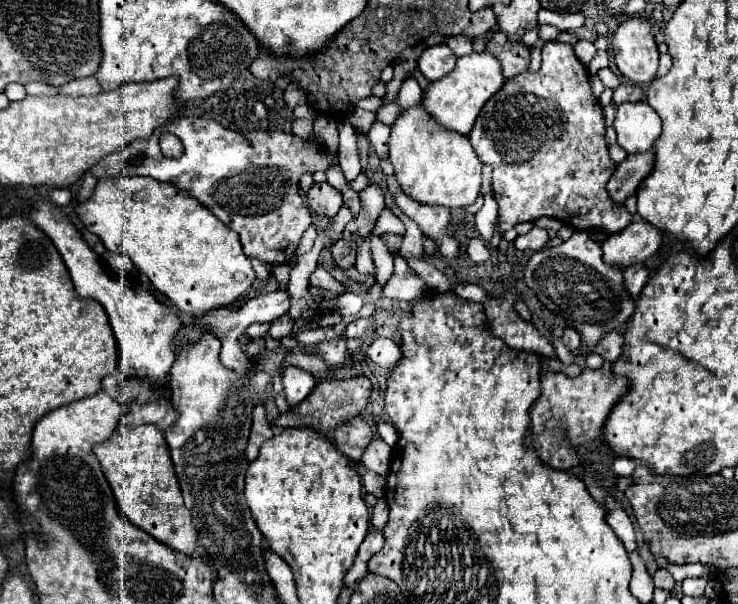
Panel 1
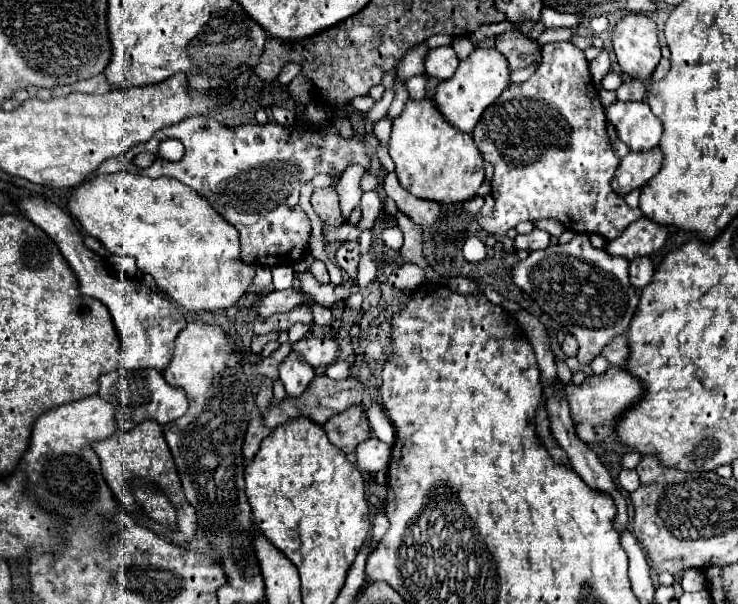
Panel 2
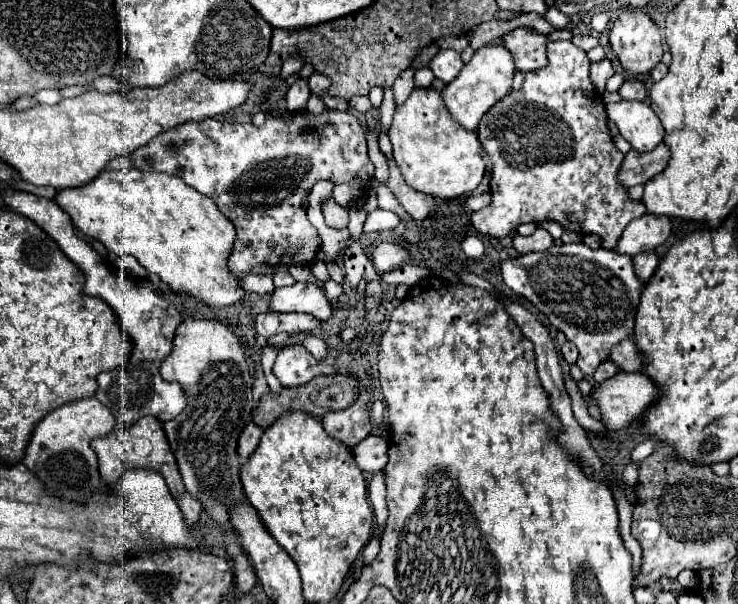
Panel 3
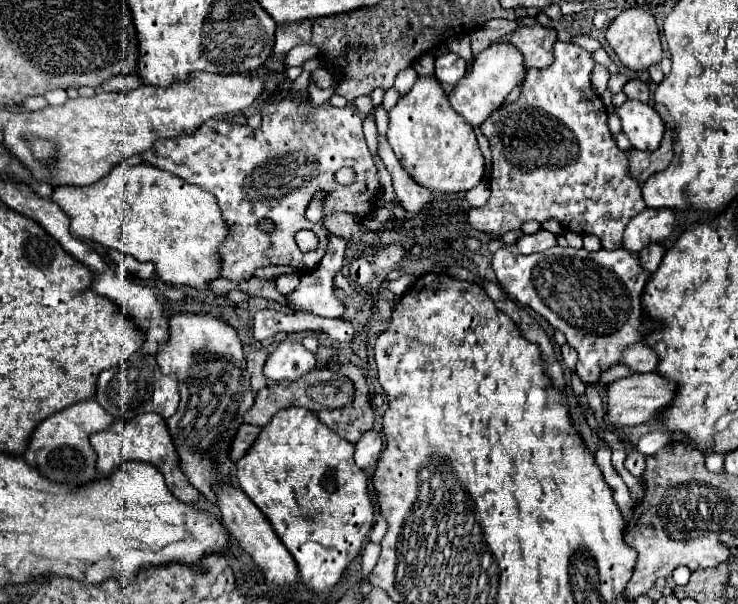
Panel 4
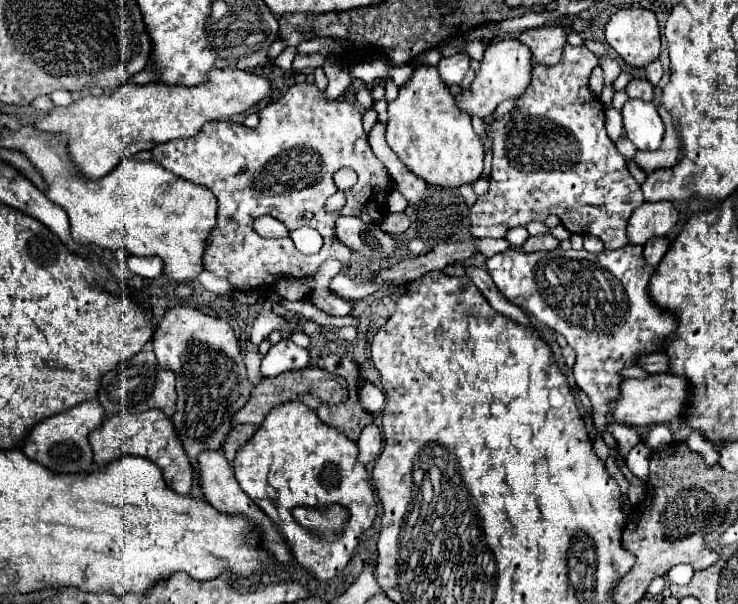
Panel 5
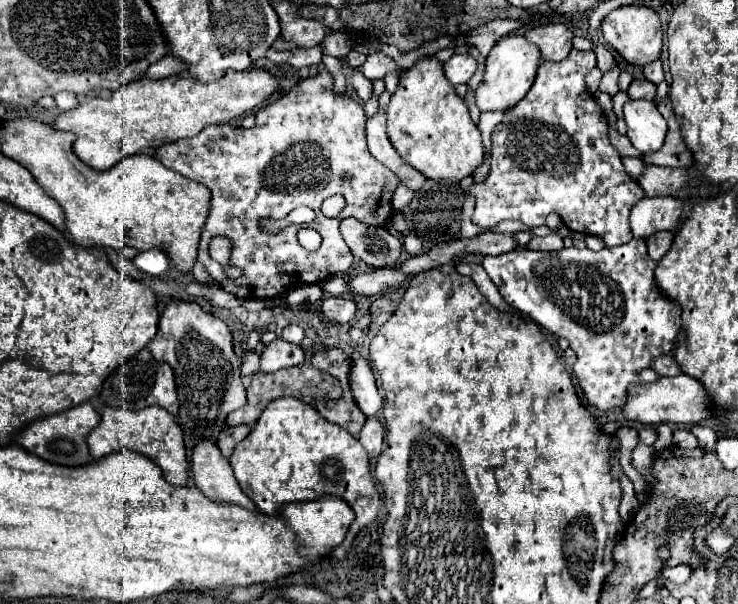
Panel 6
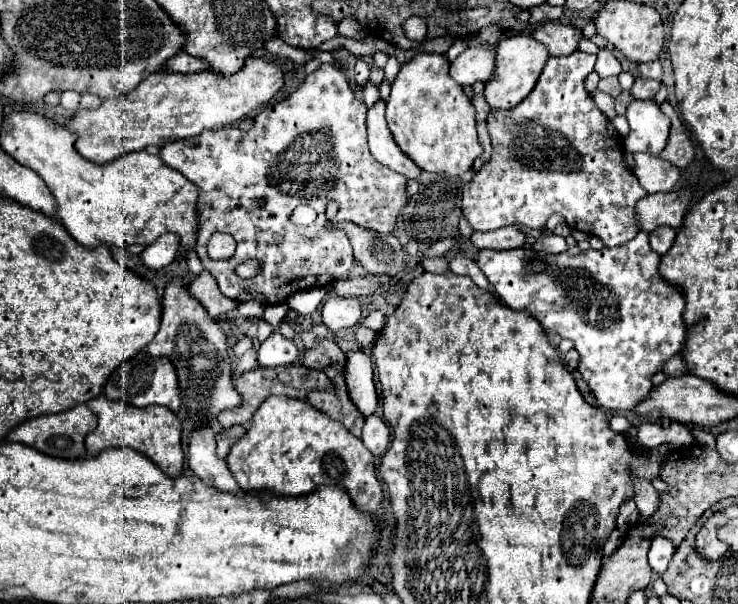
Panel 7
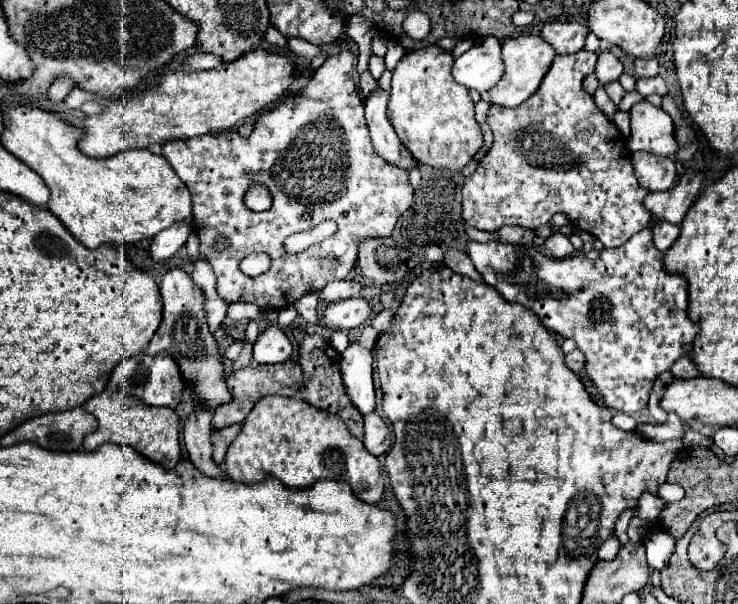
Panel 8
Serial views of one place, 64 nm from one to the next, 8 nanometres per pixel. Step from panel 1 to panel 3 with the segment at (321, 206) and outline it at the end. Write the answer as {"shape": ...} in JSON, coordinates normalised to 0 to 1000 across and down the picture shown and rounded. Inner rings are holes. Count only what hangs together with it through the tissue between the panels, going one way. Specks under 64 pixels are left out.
{"shape":[[[450,328],[439,338],[436,351],[439,351],[442,371],[447,377],[469,377],[472,374],[472,348],[463,344],[461,338],[455,338]]]}

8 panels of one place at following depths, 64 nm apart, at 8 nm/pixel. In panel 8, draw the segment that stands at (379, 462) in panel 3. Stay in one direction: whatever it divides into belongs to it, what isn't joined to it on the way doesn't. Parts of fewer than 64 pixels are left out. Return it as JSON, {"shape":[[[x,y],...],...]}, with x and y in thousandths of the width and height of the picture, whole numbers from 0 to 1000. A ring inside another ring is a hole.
{"shape":[[[509,682],[493,689],[493,738],[507,755],[523,752],[531,738],[531,715],[523,695]]]}

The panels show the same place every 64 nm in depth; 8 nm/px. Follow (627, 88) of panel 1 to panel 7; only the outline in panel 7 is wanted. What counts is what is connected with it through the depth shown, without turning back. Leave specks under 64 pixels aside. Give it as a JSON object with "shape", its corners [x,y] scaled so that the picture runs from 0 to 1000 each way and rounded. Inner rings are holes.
{"shape":[[[862,129],[859,142],[856,142],[856,159],[864,166],[881,166],[886,162],[886,156],[894,149],[894,136],[892,132],[875,132],[875,129]]]}

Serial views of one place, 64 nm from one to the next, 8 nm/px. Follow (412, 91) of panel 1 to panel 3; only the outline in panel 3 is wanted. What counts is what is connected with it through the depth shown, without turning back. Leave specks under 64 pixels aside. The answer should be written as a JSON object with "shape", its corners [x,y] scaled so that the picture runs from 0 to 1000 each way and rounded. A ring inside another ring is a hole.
{"shape":[[[572,109],[572,113],[564,116],[564,126],[561,126],[564,142],[572,142],[572,146],[575,146],[575,142],[585,139],[585,132],[588,132],[588,123],[585,123],[583,109]]]}

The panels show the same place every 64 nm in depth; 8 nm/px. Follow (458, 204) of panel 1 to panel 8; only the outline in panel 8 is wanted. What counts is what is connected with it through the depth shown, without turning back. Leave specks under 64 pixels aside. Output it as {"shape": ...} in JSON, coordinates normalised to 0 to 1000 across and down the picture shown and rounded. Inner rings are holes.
{"shape":[[[596,76],[550,86],[531,119],[526,195],[561,265],[623,285],[653,242],[653,219],[642,199],[642,169],[634,149],[618,139],[610,123],[612,106],[612,86]]]}

